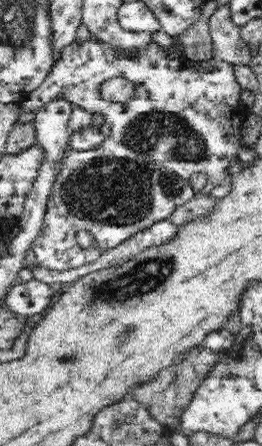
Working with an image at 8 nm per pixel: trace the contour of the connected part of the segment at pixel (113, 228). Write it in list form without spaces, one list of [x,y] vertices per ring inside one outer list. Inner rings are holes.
[[[100,40],[85,44],[70,44],[63,50],[61,60],[55,63],[43,82],[32,90],[27,98],[18,103],[18,112],[35,114],[55,95],[63,93],[73,104],[95,114],[103,114],[110,126],[111,136],[101,146],[87,152],[70,151],[65,158],[61,174],[55,180],[47,201],[46,213],[38,235],[30,244],[37,264],[49,270],[79,269],[95,262],[105,250],[123,242],[127,235],[145,228],[152,222],[165,219],[174,206],[183,204],[199,194],[209,192],[227,180],[225,170],[230,158],[241,147],[239,126],[245,117],[245,107],[239,94],[241,85],[235,79],[229,63],[219,58],[208,61],[191,61],[187,58],[169,59],[165,50],[149,44],[137,58],[125,58],[112,46]],[[123,77],[133,86],[132,98],[123,102],[107,102],[99,98],[96,86],[109,78]],[[193,174],[205,174],[207,182],[195,190],[191,185]],[[79,232],[90,234],[90,245],[81,246],[77,241]]]

